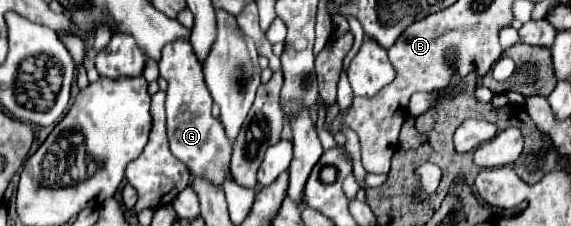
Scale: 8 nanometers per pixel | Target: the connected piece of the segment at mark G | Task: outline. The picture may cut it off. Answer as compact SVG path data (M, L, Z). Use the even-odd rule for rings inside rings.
M175 41L163 47L159 75L169 83L167 137L171 153L183 161L193 175L205 175L207 179L215 181L215 185L223 185L231 161L231 141L227 139L221 121L211 115L213 99L203 81L201 65L195 61L195 53L191 53L189 41Z

